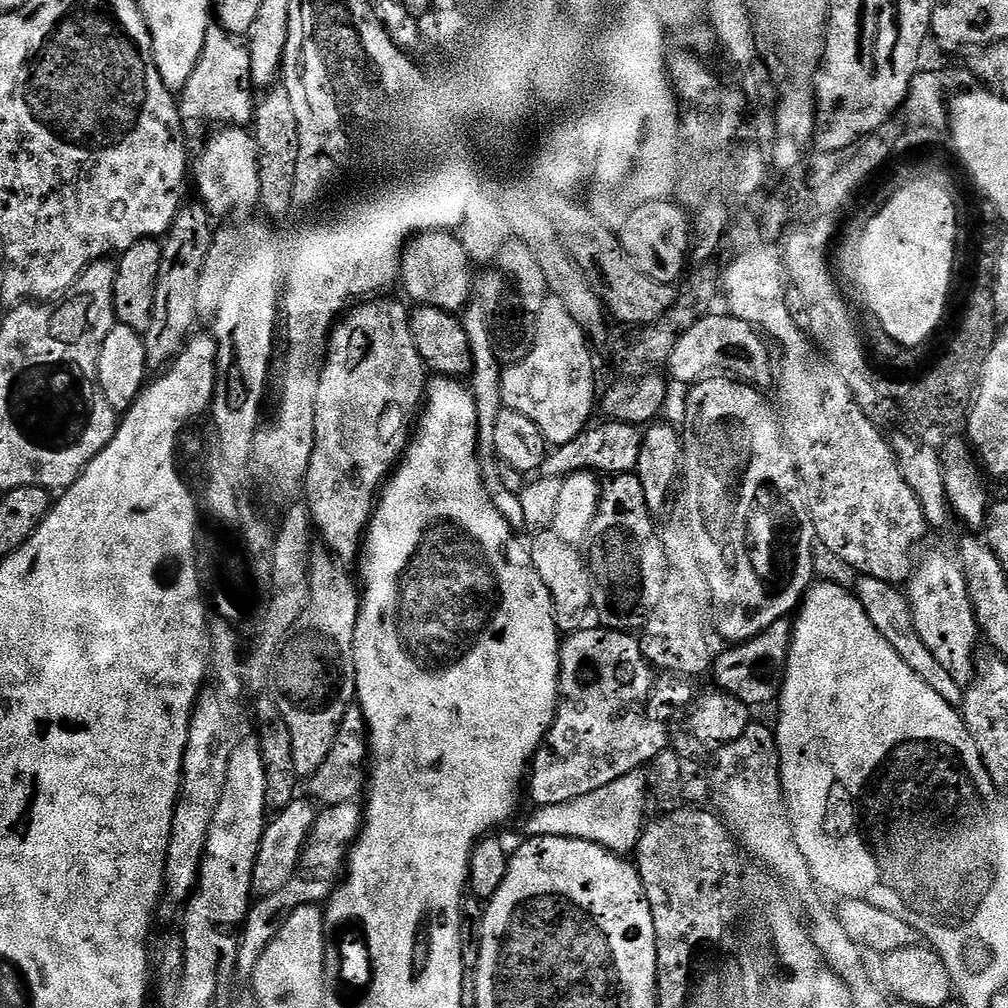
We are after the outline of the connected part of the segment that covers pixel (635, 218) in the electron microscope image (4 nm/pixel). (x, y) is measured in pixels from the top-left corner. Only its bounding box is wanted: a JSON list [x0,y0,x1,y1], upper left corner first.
[618,199,690,285]

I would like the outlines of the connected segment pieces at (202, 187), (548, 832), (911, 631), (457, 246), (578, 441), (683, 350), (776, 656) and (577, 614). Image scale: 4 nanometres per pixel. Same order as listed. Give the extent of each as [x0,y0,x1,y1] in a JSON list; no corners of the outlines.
[[194,126,260,217],[517,768,650,857],[854,578,962,705],[399,232,474,314],[539,420,643,478],[666,314,773,386],[710,618,792,706],[530,530,592,634]]

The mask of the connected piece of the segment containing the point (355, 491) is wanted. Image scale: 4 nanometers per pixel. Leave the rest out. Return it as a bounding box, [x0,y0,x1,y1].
[302,298,426,562]

